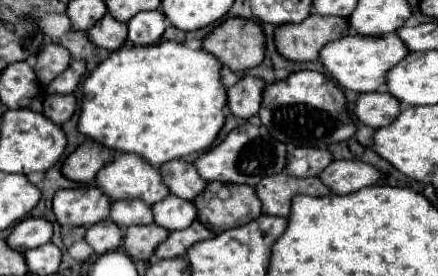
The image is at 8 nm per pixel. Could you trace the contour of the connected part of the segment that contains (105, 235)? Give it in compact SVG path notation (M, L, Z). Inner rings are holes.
M109 219L87 227L87 233L85 233L85 241L91 245L91 249L97 255L119 249L121 247L121 237L123 237L123 231Z

